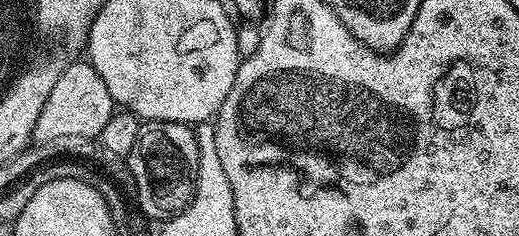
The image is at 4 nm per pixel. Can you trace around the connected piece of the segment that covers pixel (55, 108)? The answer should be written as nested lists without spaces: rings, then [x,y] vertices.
[[[90,61],[71,63],[64,71],[60,70],[53,81],[53,90],[41,108],[37,117],[37,125],[31,134],[35,143],[43,143],[46,139],[57,137],[89,137],[95,139],[105,129],[109,117],[115,114],[117,104],[109,97],[109,89],[105,89],[105,81],[101,81],[101,73],[93,69]]]

